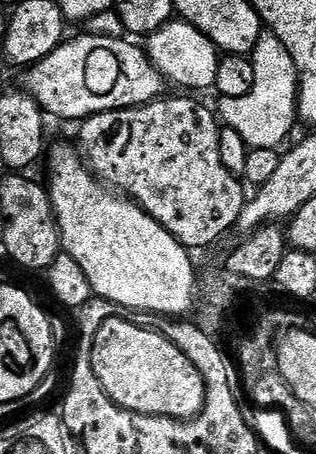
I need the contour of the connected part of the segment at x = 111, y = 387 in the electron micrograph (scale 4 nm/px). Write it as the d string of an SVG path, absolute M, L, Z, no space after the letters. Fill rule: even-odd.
M112 317L93 336L92 370L112 401L132 413L192 420L206 401L206 384L184 350L158 330Z

